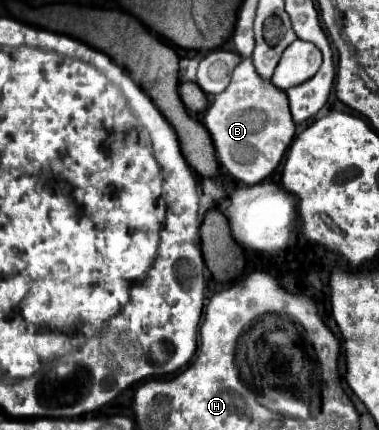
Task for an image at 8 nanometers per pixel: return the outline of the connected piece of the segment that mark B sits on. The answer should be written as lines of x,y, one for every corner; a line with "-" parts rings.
250,57
238,63
230,85
212,99
202,123
212,137
218,163
246,185
264,181
278,167
296,129
286,93
274,89
272,83
262,83

